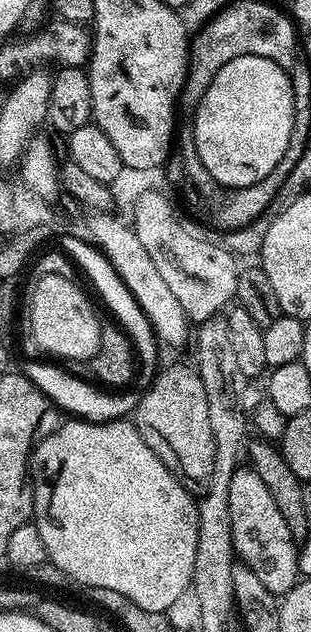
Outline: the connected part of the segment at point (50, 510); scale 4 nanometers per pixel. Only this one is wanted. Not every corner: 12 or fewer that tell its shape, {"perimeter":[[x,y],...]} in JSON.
{"perimeter":[[128,418],[31,452],[48,562],[168,612],[198,500]]}

